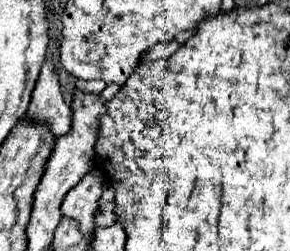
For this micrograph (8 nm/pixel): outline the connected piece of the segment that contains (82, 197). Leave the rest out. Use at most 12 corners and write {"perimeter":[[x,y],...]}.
{"perimeter":[[85,175],[63,199],[61,213],[95,229],[93,211],[103,193],[97,177]]}

